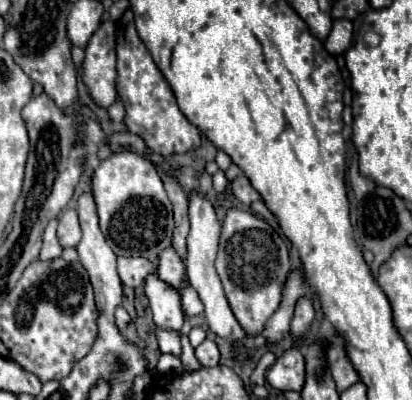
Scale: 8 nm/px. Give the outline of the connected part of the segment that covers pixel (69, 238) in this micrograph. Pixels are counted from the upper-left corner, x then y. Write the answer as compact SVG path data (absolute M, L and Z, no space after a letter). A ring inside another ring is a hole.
M67 209L59 217L57 237L59 237L61 247L77 247L77 243L81 239L81 229L79 229L79 221L77 221L77 211L75 209Z

